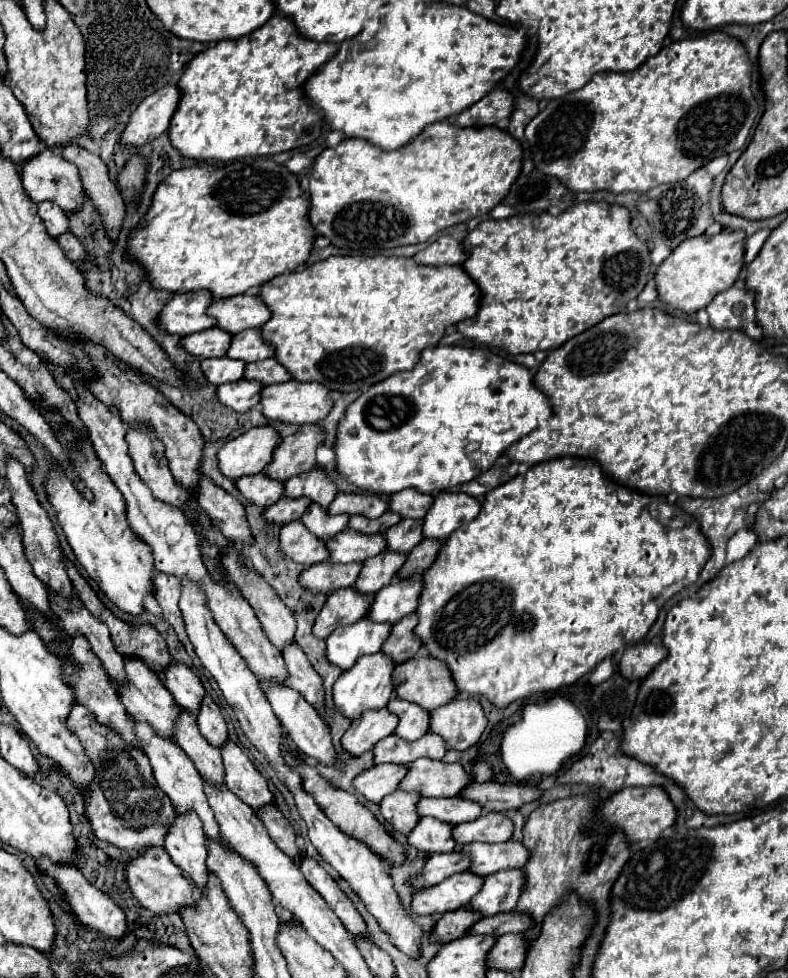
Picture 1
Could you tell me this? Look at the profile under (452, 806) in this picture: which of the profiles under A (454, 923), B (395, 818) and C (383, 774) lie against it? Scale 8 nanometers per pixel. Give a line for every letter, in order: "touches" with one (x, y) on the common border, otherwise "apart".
A: apart
B: touches (418, 805)
C: apart

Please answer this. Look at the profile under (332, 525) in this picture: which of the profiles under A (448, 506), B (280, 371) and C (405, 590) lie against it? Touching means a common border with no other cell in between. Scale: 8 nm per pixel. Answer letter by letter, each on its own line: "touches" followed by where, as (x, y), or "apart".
A: apart
B: apart
C: apart

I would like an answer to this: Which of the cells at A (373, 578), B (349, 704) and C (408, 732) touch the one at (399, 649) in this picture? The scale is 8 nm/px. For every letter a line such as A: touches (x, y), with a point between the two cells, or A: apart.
A: apart
B: touches (389, 656)
C: apart

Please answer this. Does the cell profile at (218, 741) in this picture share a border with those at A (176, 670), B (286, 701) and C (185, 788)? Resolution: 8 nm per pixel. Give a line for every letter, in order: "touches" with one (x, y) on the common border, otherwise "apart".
A: touches (201, 703)
B: apart
C: apart

